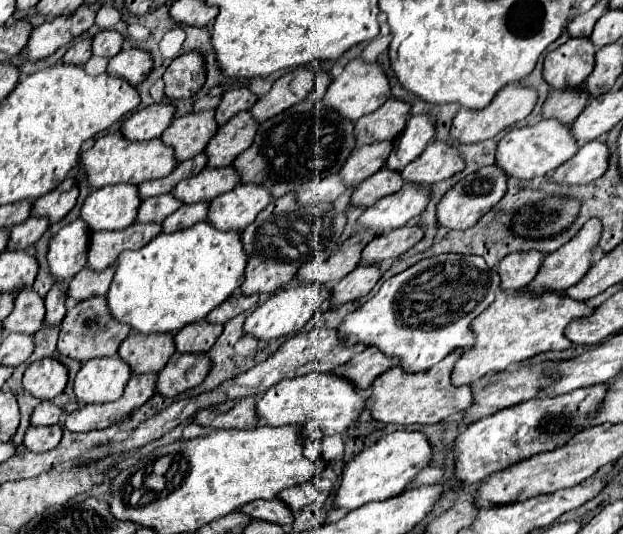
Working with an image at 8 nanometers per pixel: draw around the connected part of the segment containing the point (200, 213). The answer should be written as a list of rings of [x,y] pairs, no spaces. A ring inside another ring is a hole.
[[[199,201],[193,205],[181,205],[171,217],[167,217],[163,221],[163,231],[173,233],[173,231],[179,231],[183,227],[191,227],[199,221],[205,221],[207,211],[209,211],[209,201]]]

